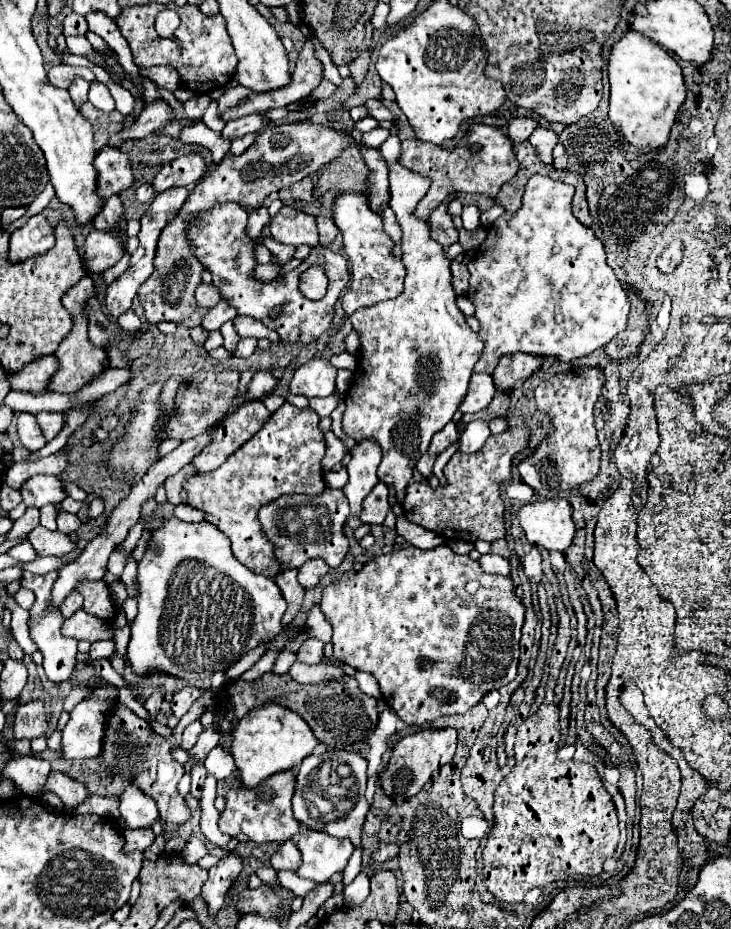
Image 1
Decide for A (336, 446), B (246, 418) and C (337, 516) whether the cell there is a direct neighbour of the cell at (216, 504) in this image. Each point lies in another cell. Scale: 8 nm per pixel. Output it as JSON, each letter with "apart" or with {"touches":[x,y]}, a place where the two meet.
{"A":{"touches":[324,453]},"B":{"touches":[238,450]},"C":{"touches":[270,502]}}

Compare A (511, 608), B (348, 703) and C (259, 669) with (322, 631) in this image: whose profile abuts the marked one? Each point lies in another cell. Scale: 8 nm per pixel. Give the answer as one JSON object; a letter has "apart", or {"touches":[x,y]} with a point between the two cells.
{"A":{"touches":[327,622]},"B":"apart","C":"apart"}

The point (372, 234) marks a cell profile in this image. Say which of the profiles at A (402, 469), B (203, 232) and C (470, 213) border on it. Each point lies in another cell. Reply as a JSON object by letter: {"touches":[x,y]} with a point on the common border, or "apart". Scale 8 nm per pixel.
{"A":{"touches":[387,299]},"B":{"touches":[349,278]},"C":"apart"}

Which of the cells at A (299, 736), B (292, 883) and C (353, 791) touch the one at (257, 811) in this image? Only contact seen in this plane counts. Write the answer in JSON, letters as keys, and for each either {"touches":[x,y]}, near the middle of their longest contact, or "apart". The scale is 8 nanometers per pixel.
{"A":{"touches":[268,776]},"B":"apart","C":{"touches":[292,798]}}

